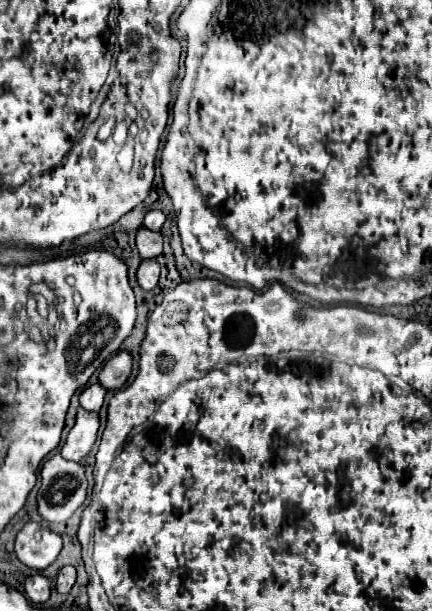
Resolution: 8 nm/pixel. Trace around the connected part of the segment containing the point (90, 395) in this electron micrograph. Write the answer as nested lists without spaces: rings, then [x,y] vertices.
[[[99,382],[87,386],[87,388],[81,392],[81,396],[79,396],[81,406],[83,406],[85,410],[95,410],[95,412],[99,412],[99,408],[101,408],[101,404],[103,404],[103,398],[105,398],[105,392],[107,392],[107,388],[103,388]]]

